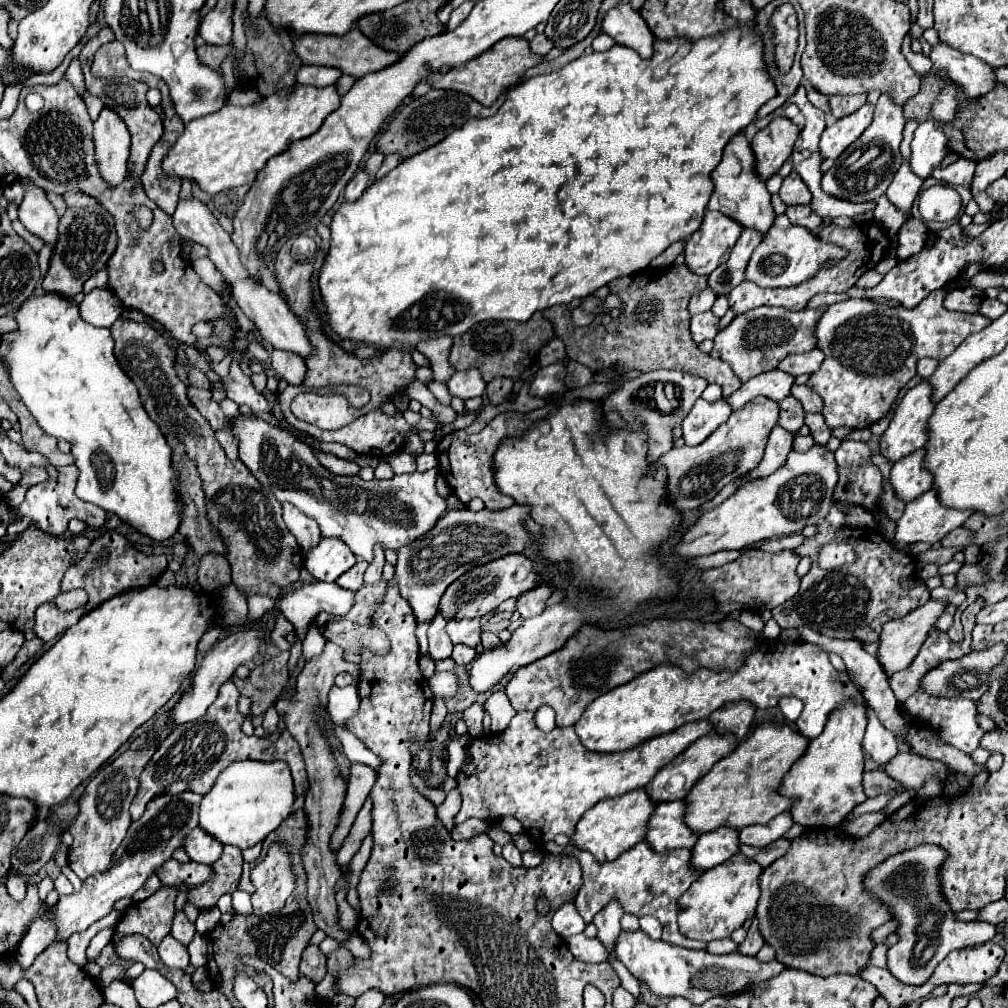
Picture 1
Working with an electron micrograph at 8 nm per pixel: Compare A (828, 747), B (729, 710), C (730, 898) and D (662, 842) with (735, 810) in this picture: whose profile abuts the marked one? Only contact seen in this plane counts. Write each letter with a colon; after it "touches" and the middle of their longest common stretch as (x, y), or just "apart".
A: touches (785, 774)
B: touches (747, 736)
C: apart
D: touches (685, 820)

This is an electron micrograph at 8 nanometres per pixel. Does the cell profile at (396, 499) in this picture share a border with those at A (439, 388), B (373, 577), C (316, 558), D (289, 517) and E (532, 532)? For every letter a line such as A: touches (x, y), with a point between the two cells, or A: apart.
A: apart
B: touches (374, 552)
C: touches (345, 543)
D: touches (306, 514)
E: touches (423, 534)

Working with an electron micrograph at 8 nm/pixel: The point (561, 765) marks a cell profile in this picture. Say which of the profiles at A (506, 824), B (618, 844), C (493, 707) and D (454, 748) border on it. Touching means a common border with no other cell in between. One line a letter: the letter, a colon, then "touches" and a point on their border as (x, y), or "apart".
A: touches (512, 816)
B: touches (601, 800)
C: touches (507, 726)
D: touches (463, 763)

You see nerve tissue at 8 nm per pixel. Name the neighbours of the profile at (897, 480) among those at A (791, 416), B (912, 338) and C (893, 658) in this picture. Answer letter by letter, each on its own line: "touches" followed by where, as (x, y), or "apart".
A: apart
B: apart
C: apart

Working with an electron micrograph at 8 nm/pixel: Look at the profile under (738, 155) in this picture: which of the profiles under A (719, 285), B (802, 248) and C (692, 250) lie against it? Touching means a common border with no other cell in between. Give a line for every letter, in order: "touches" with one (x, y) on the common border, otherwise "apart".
A: touches (754, 229)
B: touches (770, 226)
C: touches (726, 216)

